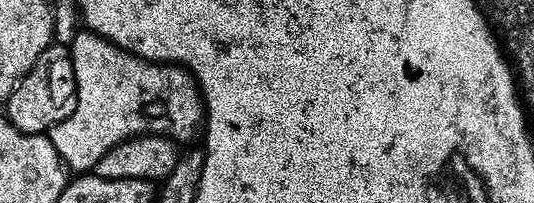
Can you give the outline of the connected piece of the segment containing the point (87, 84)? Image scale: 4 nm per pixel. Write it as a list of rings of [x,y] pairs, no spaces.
[[[82,29],[74,33],[71,39],[71,82],[75,87],[75,101],[66,118],[55,123],[47,134],[70,171],[92,171],[99,160],[103,160],[103,156],[111,152],[111,148],[115,148],[120,142],[128,142],[130,138],[160,136],[184,144],[196,134],[198,137],[202,133],[206,119],[205,99],[201,97],[197,79],[185,67],[138,58],[128,50],[122,50],[114,42],[94,34],[92,30]]]

